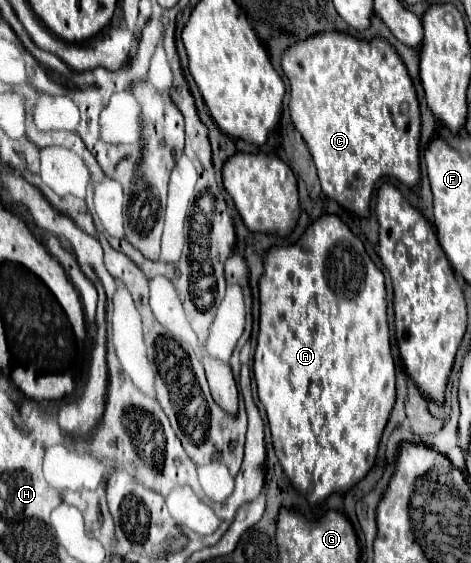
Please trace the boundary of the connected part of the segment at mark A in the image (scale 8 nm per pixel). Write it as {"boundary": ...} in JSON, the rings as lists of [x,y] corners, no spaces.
{"boundary":[[[320,216],[318,220],[310,222],[302,238],[292,246],[272,246],[264,256],[264,272],[260,276],[260,332],[258,332],[258,346],[254,354],[254,378],[258,386],[260,402],[266,410],[272,442],[276,456],[282,464],[284,474],[290,478],[294,488],[308,496],[308,502],[314,506],[326,500],[334,492],[346,492],[354,484],[358,484],[368,470],[374,466],[378,444],[388,422],[390,410],[396,398],[396,380],[394,380],[394,362],[390,354],[390,334],[386,324],[386,284],[382,272],[370,260],[364,250],[364,244],[350,232],[350,228],[338,216]]]}

